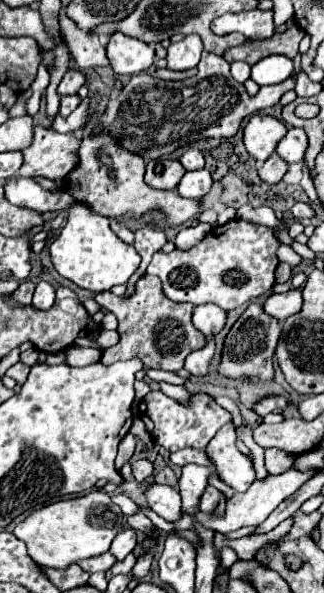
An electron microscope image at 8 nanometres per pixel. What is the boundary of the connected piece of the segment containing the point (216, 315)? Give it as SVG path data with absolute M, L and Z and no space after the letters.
M213 303L197 305L193 309L193 325L205 333L205 337L215 337L225 327L225 317L227 313Z

